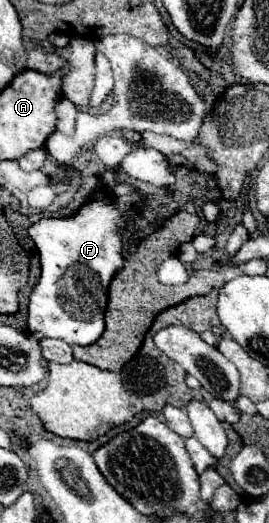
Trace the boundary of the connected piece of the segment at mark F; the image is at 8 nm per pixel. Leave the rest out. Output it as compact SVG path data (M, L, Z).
M111 171L103 173L103 183L109 187L115 199L111 199L105 193L95 193L95 197L87 205L83 205L77 211L77 215L67 219L41 219L39 223L29 227L29 235L39 249L39 261L41 261L41 279L33 287L29 295L29 303L27 303L27 327L35 339L55 337L55 339L63 339L69 345L91 345L105 331L103 315L107 305L107 287L111 277L123 265L121 231L129 219L127 207L131 205L131 199L133 199L133 189L127 185L115 185L113 179L115 175Z

